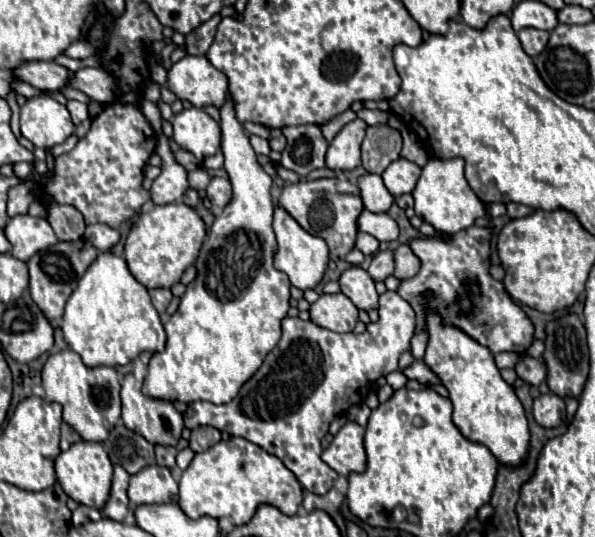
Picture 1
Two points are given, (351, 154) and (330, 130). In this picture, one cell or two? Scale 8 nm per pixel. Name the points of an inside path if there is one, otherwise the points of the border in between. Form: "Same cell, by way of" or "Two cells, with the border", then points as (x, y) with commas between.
Two cells, with the border (329, 143), (332, 143), (335, 136), (343, 129), (343, 126), (358, 118)

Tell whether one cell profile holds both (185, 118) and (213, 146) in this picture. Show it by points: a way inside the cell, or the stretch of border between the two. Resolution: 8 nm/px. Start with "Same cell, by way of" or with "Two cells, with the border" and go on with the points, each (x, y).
Same cell, by way of (190, 129), (193, 137), (212, 137)

